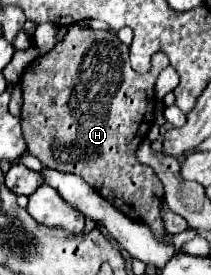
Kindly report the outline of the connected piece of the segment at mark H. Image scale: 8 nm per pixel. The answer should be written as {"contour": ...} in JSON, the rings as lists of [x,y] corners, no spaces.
{"contour":[[[73,24],[69,26],[65,38],[49,54],[39,58],[35,66],[29,66],[21,78],[21,126],[29,152],[51,170],[81,176],[117,210],[147,224],[159,242],[167,234],[159,216],[163,184],[149,166],[139,164],[135,152],[155,122],[155,80],[167,66],[167,56],[157,52],[153,56],[151,70],[147,74],[137,74],[129,64],[129,46],[119,42],[113,30],[91,30],[81,24]]]}

